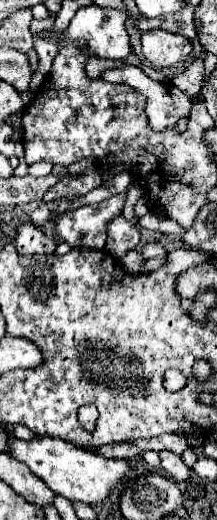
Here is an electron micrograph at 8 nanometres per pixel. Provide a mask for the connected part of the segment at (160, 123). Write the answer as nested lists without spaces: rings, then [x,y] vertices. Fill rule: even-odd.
[[[136,66],[104,70],[102,78],[110,82],[124,82],[142,94],[146,98],[146,114],[154,130],[170,128],[180,118],[186,118],[190,114],[192,100],[180,88],[154,82]]]

